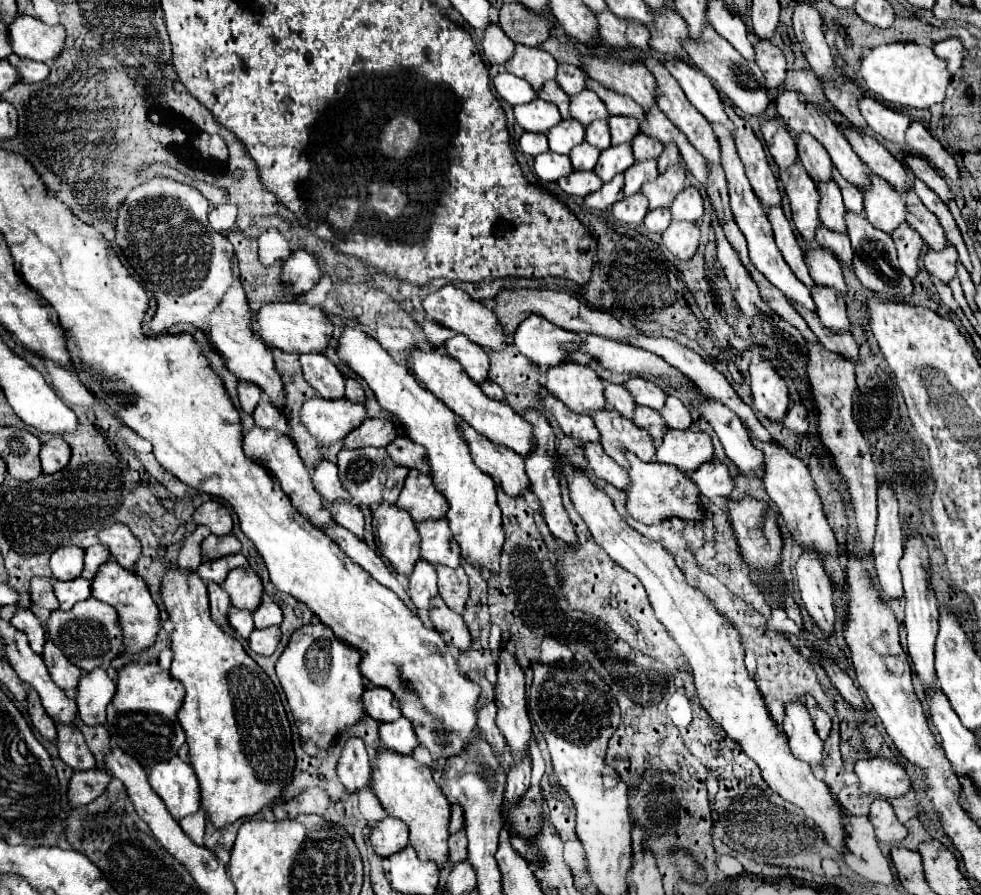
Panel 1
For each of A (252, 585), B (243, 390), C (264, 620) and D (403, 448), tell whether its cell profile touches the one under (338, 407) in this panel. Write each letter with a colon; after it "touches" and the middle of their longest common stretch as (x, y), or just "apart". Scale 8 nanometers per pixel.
A: apart
B: apart
C: apart
D: apart

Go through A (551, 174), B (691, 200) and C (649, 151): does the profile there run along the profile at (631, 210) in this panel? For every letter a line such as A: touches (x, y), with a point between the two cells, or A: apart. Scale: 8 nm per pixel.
A: apart
B: apart
C: apart

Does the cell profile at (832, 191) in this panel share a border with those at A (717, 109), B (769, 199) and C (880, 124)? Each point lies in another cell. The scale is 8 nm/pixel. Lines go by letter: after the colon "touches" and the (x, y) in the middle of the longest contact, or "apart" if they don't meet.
A: apart
B: apart
C: apart

